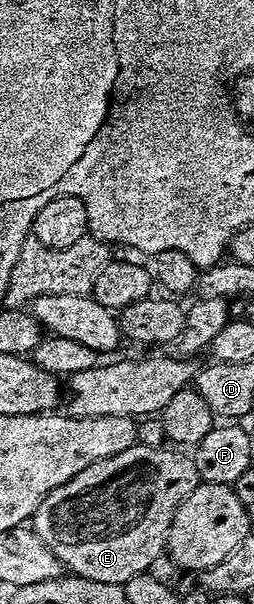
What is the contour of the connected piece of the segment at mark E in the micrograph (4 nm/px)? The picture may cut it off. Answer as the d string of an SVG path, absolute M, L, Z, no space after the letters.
M141 442L131 444L126 450L114 454L105 460L91 464L82 470L77 478L100 478L104 470L112 470L118 466L118 460L126 460L124 464L140 458L140 508L110 508L100 514L90 512L84 520L78 514L78 524L68 524L66 510L66 492L72 490L70 482L58 486L50 492L40 504L30 521L33 532L50 546L50 550L61 562L61 565L71 575L81 576L90 582L110 582L125 584L138 574L149 571L152 563L161 555L165 555L168 546L168 531L170 530L176 512L182 502L193 492L201 479L196 469L195 459L191 455L183 456L183 451L167 452L167 447L148 448Z

